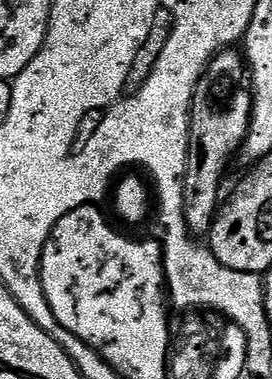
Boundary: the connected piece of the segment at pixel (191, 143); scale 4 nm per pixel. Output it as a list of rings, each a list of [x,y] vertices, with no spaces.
[[[236,50],[217,52],[200,75],[200,81],[192,95],[192,110],[188,113],[188,172],[184,175],[184,217],[193,237],[204,238],[211,233],[212,221],[222,204],[220,183],[224,180],[224,171],[227,170],[232,156],[234,160],[244,145],[251,121],[252,89],[248,83],[248,66],[243,55]]]

